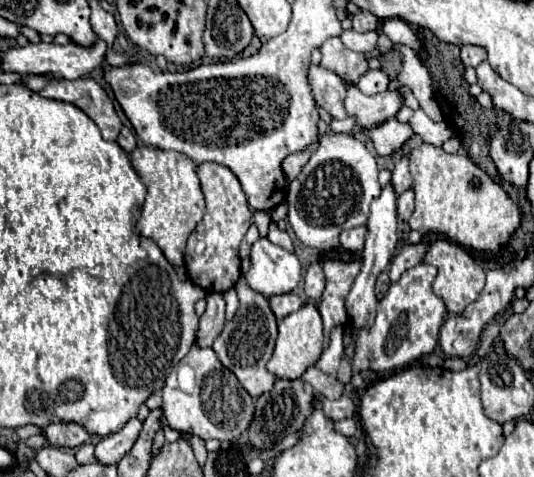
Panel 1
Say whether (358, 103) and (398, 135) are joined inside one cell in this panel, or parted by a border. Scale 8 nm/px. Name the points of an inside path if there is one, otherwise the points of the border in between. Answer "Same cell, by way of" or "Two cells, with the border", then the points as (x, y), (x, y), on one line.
Two cells, with the border (365, 132), (368, 129), (379, 127), (381, 124), (384, 124), (386, 121), (388, 121), (388, 119), (395, 118)

